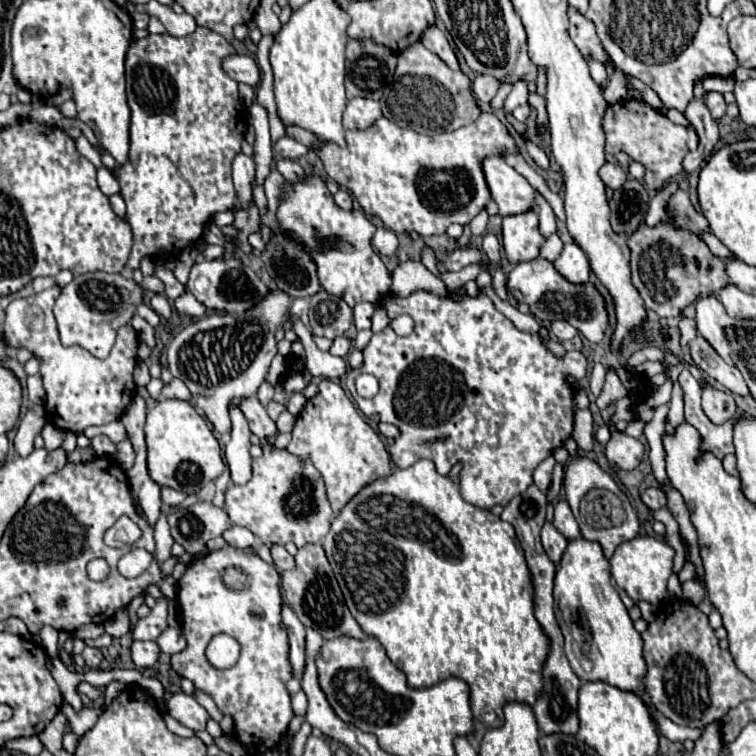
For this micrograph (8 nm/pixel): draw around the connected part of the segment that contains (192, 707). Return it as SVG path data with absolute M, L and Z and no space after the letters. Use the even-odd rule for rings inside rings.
M184 692L174 694L168 700L168 714L186 728L192 728L194 732L206 730L206 724L210 720L208 712L192 696L186 696Z

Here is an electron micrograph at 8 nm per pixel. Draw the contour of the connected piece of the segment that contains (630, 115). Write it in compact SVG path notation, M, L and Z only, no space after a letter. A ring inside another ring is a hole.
M620 100L606 108L604 114L604 134L606 134L606 152L626 152L632 160L644 164L646 168L646 186L650 190L660 190L666 180L676 178L682 172L682 160L688 152L698 147L698 136L694 128L676 126L664 114L650 108L638 100Z

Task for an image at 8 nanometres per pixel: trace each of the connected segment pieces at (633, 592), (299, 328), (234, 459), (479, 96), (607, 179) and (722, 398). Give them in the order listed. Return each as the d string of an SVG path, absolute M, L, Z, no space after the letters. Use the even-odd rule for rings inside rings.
M636 536L628 542L622 542L614 556L610 558L610 568L612 568L612 578L616 584L626 590L626 594L634 602L650 602L654 608L660 606L660 602L666 596L666 582L672 574L672 558L674 558L674 548L668 546L660 538L652 536Z
M290 316L290 320L294 322L294 332L298 334L300 342L304 344L306 350L306 368L312 376L322 376L322 378L330 378L330 380L338 380L346 374L346 360L340 356L332 356L330 352L322 352L318 350L318 346L312 340L310 330L294 316Z
M230 404L230 418L232 418L232 438L226 444L224 456L228 462L232 482L237 485L243 485L250 480L252 468L250 468L250 430L248 422L242 416L242 410L238 404Z
M476 74L474 84L472 84L476 100L484 104L488 104L496 96L498 86L500 86L500 80L494 80L494 76L482 76L482 74Z
M606 162L602 168L600 168L600 178L606 186L610 186L612 190L620 188L624 182L626 182L626 172L622 170L620 164L616 162Z
M708 386L702 394L702 410L712 424L724 424L736 412L734 396L730 392L714 390L712 386Z

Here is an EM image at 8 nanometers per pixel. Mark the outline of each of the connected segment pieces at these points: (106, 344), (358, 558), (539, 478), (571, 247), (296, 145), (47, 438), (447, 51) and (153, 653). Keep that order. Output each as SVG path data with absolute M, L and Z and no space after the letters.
M90 272L74 276L74 280L62 288L54 304L54 316L58 322L60 340L64 346L82 346L98 358L106 358L114 346L118 328L128 324L142 302L142 286L122 274Z
M418 460L404 470L396 468L390 476L366 486L342 508L342 512L332 520L322 546L342 588L348 610L366 634L372 634L380 640L388 658L404 670L412 688L428 688L450 676L464 680L472 690L474 718L488 728L500 728L504 724L502 708L506 704L524 702L532 706L534 700L538 700L538 692L542 692L542 660L546 660L546 652L550 652L550 640L546 640L546 632L542 632L542 628L538 628L538 620L534 620L534 584L530 584L530 568L526 568L526 558L522 556L522 546L518 544L514 526L506 524L499 516L490 514L489 510L468 504L460 496L456 472L450 476L440 476L432 460Z
M548 456L548 458L546 458L546 460L544 460L536 470L534 470L534 484L536 484L542 492L546 492L548 486L550 486L554 464L556 464L556 460L554 460L552 456Z
M576 242L564 244L560 256L554 260L554 268L574 284L584 284L590 278L588 256L578 248Z
M282 136L276 144L274 150L282 156L282 158L290 158L290 160L298 160L300 156L304 156L308 152L308 148L304 144L300 144L298 140L294 140L292 136Z
M46 422L44 428L40 430L42 438L44 438L44 446L48 450L54 450L54 448L60 448L62 446L62 440L64 440L64 432L60 428L54 428L54 424Z
M430 26L430 28L426 28L426 32L422 34L422 44L424 44L428 50L432 50L434 54L438 54L450 68L460 70L456 52L454 52L454 48L450 46L446 34L444 34L438 26Z
M134 642L132 644L132 660L138 668L150 668L158 662L160 648L156 642Z

